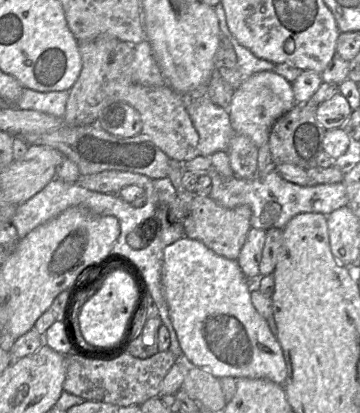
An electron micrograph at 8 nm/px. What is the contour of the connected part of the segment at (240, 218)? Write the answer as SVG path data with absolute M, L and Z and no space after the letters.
M196 194L193 197L189 215L183 222L185 236L202 242L216 254L230 260L237 260L251 228L252 211L248 205L232 209L222 207L209 196Z

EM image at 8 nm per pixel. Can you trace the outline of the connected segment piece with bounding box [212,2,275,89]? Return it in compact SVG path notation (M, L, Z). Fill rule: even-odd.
M219 2L212 8L220 28L218 47L214 56L215 72L236 89L257 72L273 71L274 63L258 58L236 40L227 26L222 4Z

